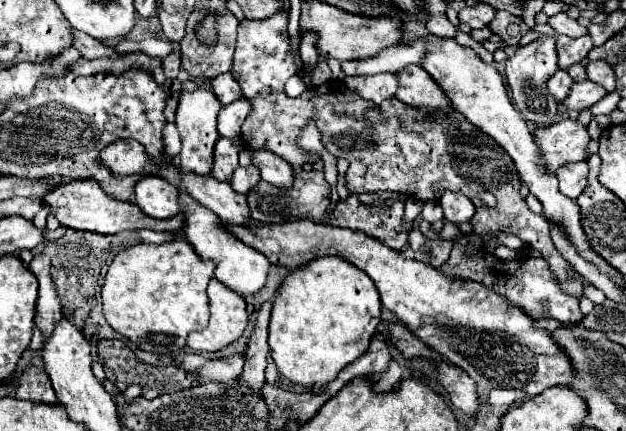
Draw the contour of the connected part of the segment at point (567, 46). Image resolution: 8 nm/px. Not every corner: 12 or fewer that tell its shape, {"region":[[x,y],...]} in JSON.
{"region":[[556,33],[558,67],[570,69],[594,47],[588,35]]}

